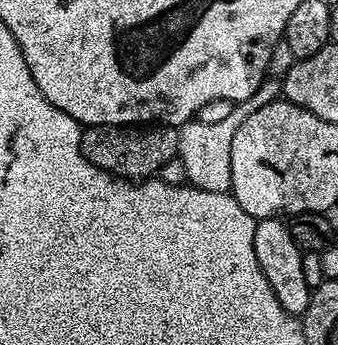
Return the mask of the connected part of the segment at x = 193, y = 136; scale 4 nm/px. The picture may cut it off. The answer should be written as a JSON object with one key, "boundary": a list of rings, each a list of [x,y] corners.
{"boundary":[[[266,78],[250,98],[241,100],[236,105],[231,105],[222,118],[210,122],[202,122],[203,119],[197,118],[182,124],[179,127],[177,157],[179,163],[182,162],[187,183],[191,184],[193,188],[208,190],[210,193],[229,193],[232,185],[230,151],[233,146],[234,135],[238,134],[239,127],[254,114],[255,110],[279,99],[281,94],[281,81],[276,78]]]}

